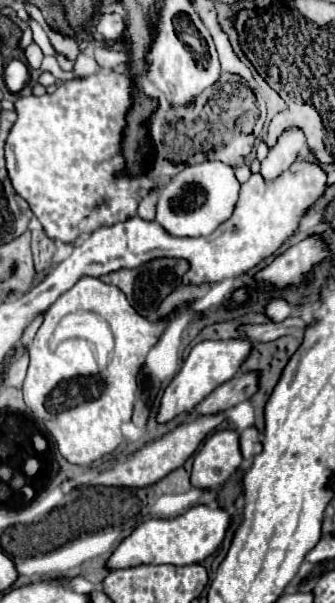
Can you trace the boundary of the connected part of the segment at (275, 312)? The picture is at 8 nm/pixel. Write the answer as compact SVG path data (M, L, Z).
M271 299L265 313L267 313L267 317L269 317L271 321L283 321L283 319L289 317L291 307L289 307L287 301L283 301L283 299Z

